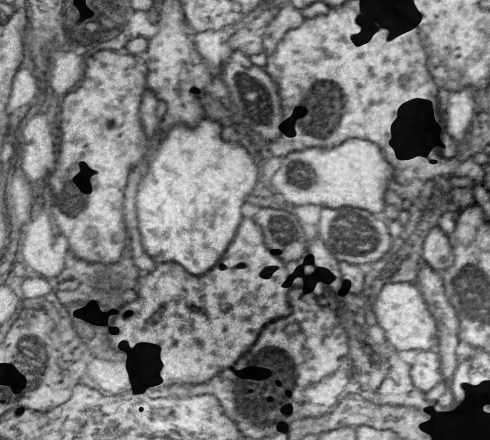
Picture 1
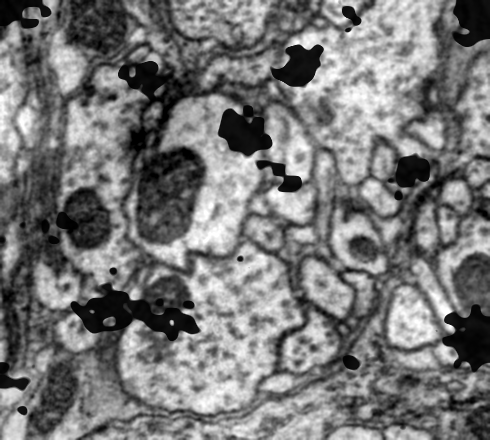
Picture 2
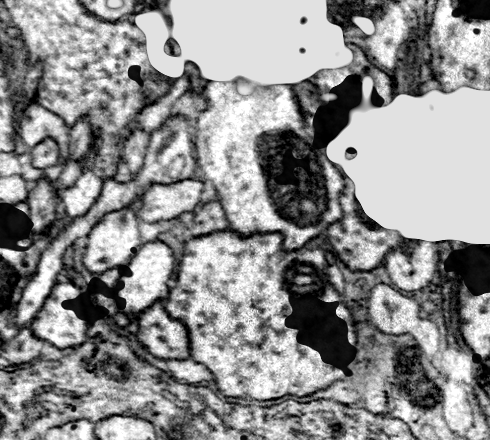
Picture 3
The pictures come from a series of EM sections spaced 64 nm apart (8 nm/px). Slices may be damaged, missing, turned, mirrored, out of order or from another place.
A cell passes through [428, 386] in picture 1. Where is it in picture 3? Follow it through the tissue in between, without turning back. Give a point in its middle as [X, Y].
[24, 348]

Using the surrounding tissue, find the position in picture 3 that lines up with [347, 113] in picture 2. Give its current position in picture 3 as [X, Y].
[112, 108]

